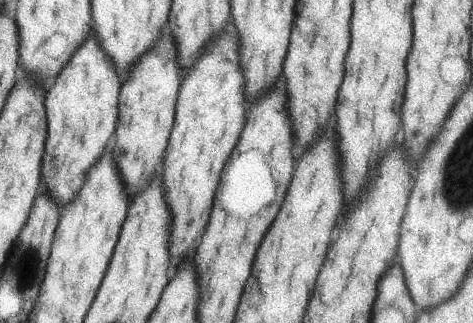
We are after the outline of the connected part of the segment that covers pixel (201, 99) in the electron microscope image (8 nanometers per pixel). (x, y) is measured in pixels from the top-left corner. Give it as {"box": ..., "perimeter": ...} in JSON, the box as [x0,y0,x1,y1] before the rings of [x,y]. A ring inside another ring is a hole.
{"box":[162,22,245,264],"perimeter":[[[231,22],[210,38],[198,60],[181,76],[174,106],[174,121],[162,159],[162,190],[170,208],[171,264],[192,257],[210,213],[220,174],[238,141],[245,120],[244,76],[240,70],[240,38]]]}

